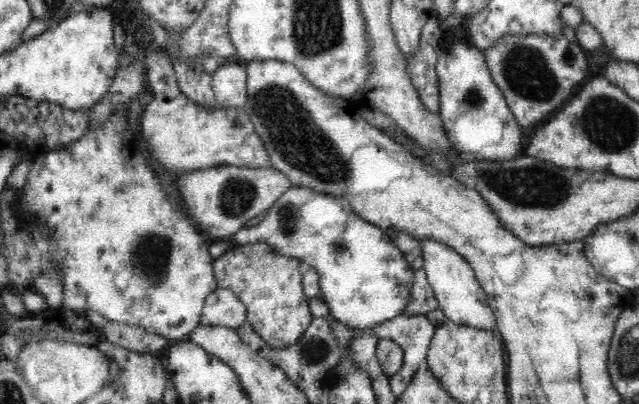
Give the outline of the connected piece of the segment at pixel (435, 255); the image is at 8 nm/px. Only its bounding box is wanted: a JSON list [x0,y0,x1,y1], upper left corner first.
[421,238,496,331]

